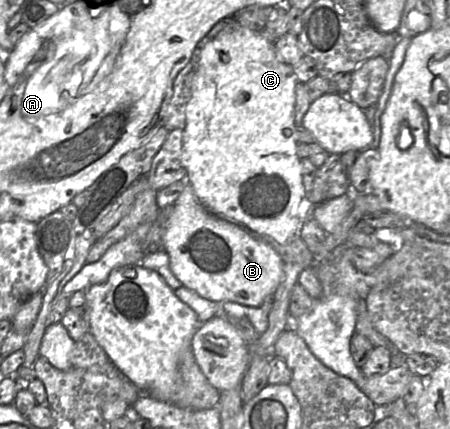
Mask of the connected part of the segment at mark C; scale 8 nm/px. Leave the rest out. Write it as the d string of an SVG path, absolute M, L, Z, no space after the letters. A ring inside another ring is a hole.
M239 26L231 31L222 31L214 39L207 42L201 49L196 73L191 88L191 97L186 106L186 122L182 130L182 166L198 200L216 217L240 225L257 237L271 237L281 245L291 243L300 237L303 223L299 218L299 207L307 197L302 180L302 167L297 154L297 132L295 128L296 85L298 79L294 69L283 62L275 50L275 42L271 42L261 32ZM239 94L247 94L248 99L243 104L236 104Z

